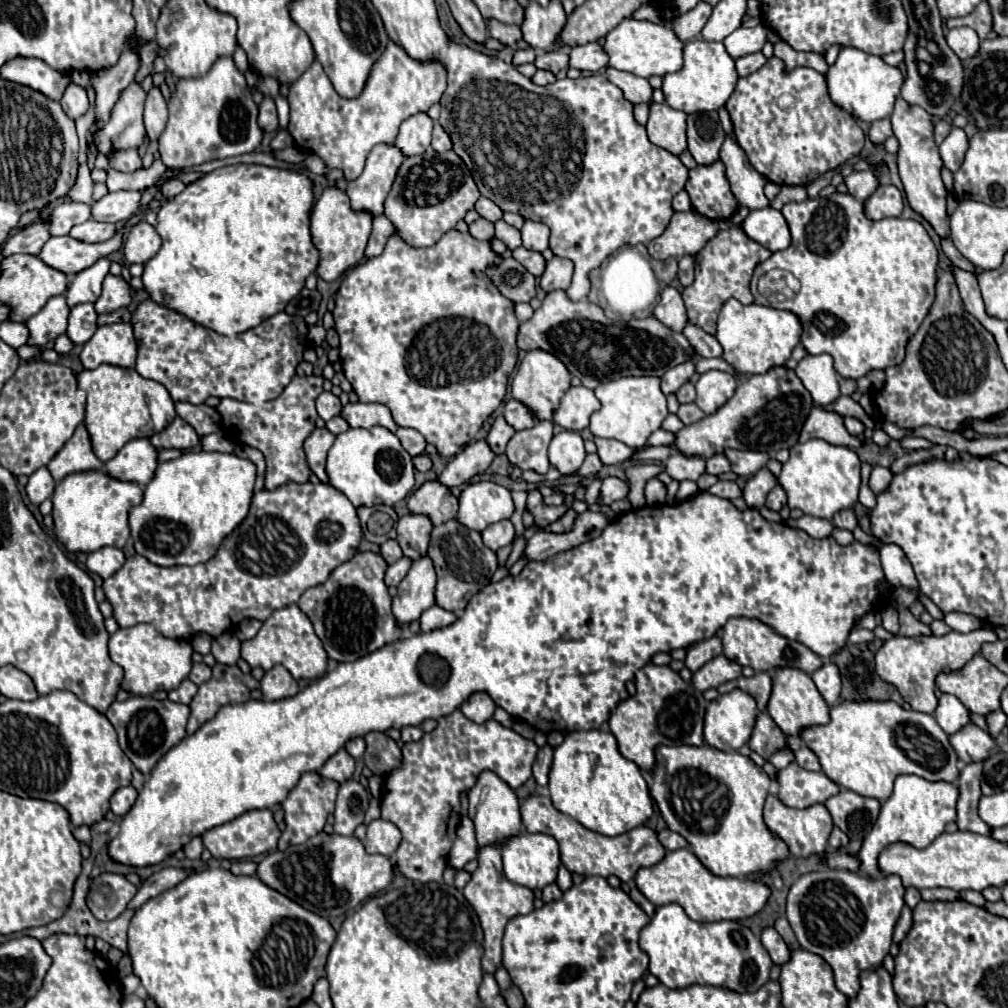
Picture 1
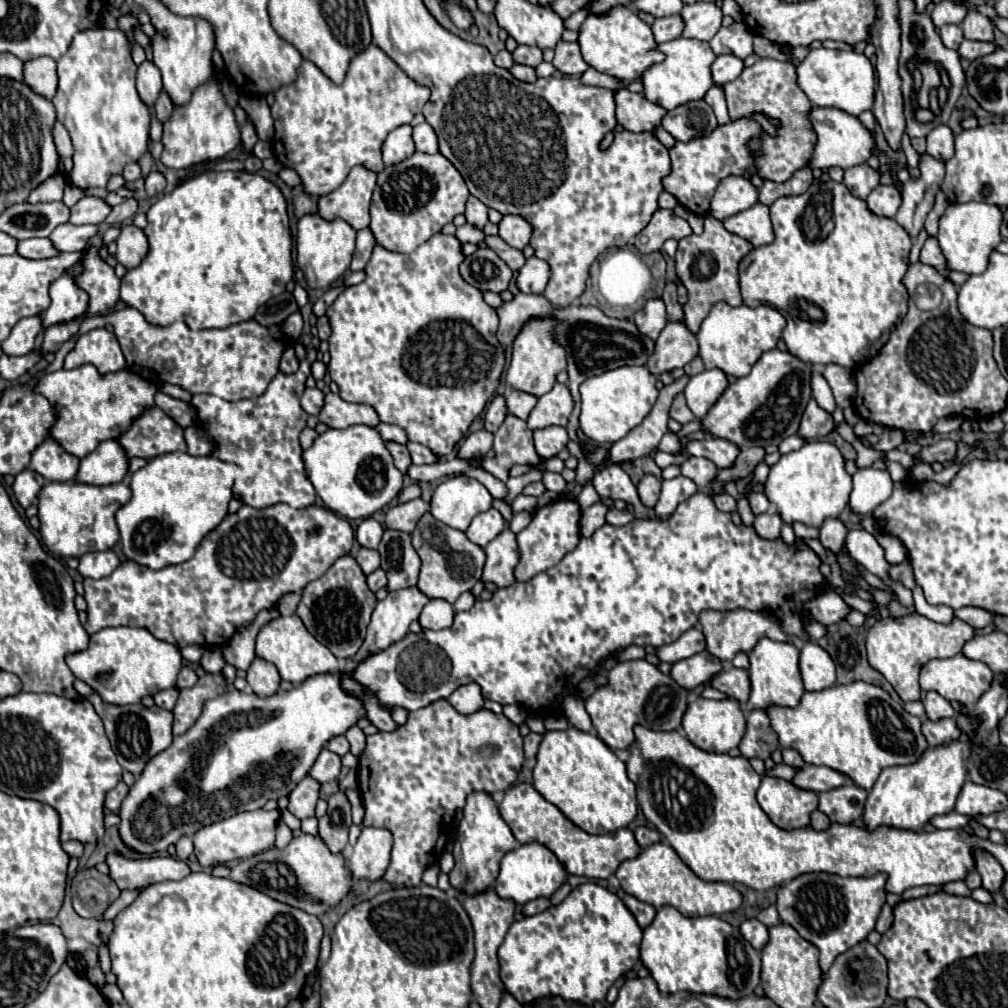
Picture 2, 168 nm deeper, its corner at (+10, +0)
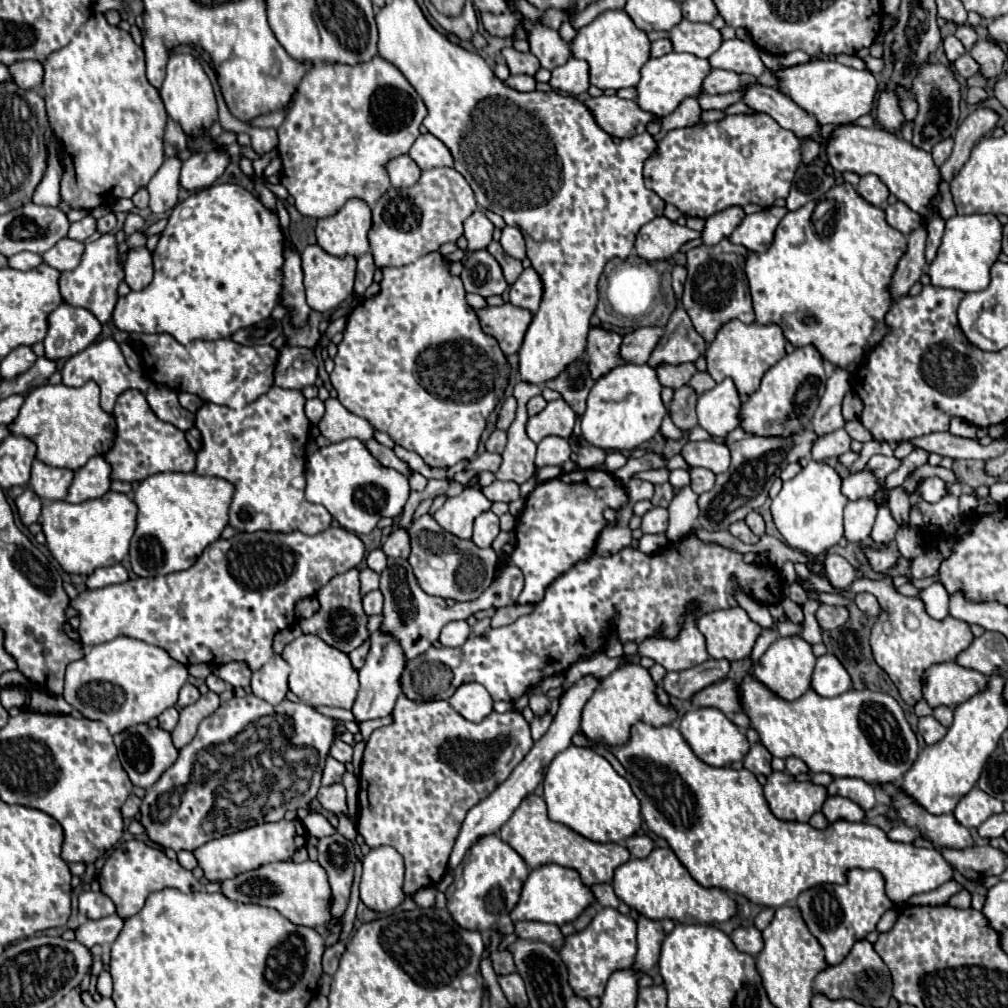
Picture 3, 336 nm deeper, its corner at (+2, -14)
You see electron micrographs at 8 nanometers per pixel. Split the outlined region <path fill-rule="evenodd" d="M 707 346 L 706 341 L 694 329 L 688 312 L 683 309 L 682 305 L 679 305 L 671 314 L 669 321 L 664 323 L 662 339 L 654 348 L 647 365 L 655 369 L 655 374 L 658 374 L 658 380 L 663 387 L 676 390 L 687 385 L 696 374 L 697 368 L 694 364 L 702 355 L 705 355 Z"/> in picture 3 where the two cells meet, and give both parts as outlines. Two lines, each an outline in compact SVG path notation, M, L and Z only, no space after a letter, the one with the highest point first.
M677 306L669 321L663 325L663 336L654 348L647 365L655 369L659 364L695 364L705 355L708 344L694 329L688 312Z
M692 363L659 364L655 368L655 374L658 374L658 380L661 385L663 387L670 387L672 390L687 385L696 372L697 368Z

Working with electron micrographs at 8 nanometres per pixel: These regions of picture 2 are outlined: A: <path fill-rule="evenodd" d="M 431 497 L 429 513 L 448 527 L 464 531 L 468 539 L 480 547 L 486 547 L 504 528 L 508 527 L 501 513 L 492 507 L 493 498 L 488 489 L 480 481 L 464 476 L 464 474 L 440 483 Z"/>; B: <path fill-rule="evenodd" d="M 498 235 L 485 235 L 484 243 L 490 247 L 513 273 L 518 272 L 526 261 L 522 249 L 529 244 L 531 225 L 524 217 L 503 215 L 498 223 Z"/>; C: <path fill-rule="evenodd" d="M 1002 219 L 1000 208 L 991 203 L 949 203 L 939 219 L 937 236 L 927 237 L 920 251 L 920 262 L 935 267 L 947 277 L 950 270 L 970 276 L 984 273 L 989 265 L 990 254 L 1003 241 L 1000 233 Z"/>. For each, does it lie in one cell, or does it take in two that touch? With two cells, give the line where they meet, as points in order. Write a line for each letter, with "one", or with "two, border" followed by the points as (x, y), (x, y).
A: two, border (492, 508), (479, 512), (470, 521), (465, 532)
B: two, border (497, 235), (511, 247), (521, 250)
C: two, border (937, 236), (936, 240), (941, 251), (943, 263), (949, 271)

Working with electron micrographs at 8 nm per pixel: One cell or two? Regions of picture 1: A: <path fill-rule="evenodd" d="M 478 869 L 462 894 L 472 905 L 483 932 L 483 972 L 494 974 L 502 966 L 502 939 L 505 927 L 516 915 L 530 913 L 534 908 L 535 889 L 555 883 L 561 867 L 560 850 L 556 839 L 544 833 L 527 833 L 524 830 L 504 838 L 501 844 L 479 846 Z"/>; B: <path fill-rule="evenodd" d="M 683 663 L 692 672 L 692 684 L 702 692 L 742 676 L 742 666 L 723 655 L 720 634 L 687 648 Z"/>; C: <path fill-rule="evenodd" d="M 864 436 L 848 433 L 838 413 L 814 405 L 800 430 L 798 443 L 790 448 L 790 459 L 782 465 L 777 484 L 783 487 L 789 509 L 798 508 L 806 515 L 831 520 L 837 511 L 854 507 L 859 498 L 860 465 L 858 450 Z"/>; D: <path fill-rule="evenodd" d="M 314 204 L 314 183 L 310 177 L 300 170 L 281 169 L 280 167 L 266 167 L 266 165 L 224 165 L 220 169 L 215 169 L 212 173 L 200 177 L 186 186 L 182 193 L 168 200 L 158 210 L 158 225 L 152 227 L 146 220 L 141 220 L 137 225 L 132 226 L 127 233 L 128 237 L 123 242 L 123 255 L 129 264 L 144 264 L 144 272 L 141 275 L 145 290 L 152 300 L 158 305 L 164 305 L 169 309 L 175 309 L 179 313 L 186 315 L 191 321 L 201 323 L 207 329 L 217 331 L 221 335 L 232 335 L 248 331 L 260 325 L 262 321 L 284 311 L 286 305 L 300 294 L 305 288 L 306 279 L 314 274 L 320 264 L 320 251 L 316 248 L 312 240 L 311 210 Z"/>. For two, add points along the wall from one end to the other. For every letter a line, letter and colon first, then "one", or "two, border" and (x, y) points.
A: two, border (500, 845), (503, 874), (513, 883), (522, 884), (533, 889)
B: two, border (722, 655), (714, 656), (692, 674)
C: two, border (798, 442), (814, 437), (822, 438), (831, 444), (848, 446), (857, 451)
D: two, border (156, 228), (155, 231), (160, 237), (160, 246), (145, 264)

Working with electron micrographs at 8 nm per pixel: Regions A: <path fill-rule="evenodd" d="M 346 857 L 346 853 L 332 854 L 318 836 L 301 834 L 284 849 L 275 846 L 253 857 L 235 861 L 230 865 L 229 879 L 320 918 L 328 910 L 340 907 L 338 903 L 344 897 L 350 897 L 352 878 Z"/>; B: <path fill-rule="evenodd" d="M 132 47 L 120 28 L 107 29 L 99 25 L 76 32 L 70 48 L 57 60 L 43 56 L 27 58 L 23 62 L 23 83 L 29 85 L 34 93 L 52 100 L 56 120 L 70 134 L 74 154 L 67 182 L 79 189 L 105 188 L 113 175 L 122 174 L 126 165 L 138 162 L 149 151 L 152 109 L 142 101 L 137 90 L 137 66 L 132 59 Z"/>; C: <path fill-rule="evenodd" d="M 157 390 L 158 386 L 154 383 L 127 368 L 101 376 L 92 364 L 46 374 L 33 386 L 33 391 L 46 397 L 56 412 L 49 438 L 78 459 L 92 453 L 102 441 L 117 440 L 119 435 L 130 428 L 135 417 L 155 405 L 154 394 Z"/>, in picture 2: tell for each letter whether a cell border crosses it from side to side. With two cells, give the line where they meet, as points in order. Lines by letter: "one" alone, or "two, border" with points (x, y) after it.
A: one
B: two, border (56, 60), (54, 67), (57, 82), (51, 99)
C: one

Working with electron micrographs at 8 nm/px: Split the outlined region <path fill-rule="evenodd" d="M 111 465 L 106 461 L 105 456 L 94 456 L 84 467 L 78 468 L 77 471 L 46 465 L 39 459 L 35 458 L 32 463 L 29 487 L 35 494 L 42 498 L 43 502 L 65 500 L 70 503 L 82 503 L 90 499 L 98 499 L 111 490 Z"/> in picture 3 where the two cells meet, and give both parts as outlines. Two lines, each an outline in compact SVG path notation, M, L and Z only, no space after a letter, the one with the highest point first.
M94 456L84 467L74 471L74 479L65 501L82 503L98 499L111 490L111 465L105 456Z
M35 458L32 463L29 487L43 502L65 500L74 479L74 471L46 465Z

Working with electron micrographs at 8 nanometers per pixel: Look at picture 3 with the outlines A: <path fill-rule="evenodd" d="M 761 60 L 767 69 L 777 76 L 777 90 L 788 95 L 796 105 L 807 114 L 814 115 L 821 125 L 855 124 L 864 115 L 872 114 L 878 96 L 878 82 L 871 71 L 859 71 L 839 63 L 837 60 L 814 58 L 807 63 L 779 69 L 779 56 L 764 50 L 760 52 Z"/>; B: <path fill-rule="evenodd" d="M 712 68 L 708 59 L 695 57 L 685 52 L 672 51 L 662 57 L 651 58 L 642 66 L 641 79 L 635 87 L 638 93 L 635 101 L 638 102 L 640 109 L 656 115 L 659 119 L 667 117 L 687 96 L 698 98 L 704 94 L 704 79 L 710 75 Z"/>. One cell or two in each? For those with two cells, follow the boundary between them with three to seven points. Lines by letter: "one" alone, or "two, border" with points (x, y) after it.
A: one
B: one

